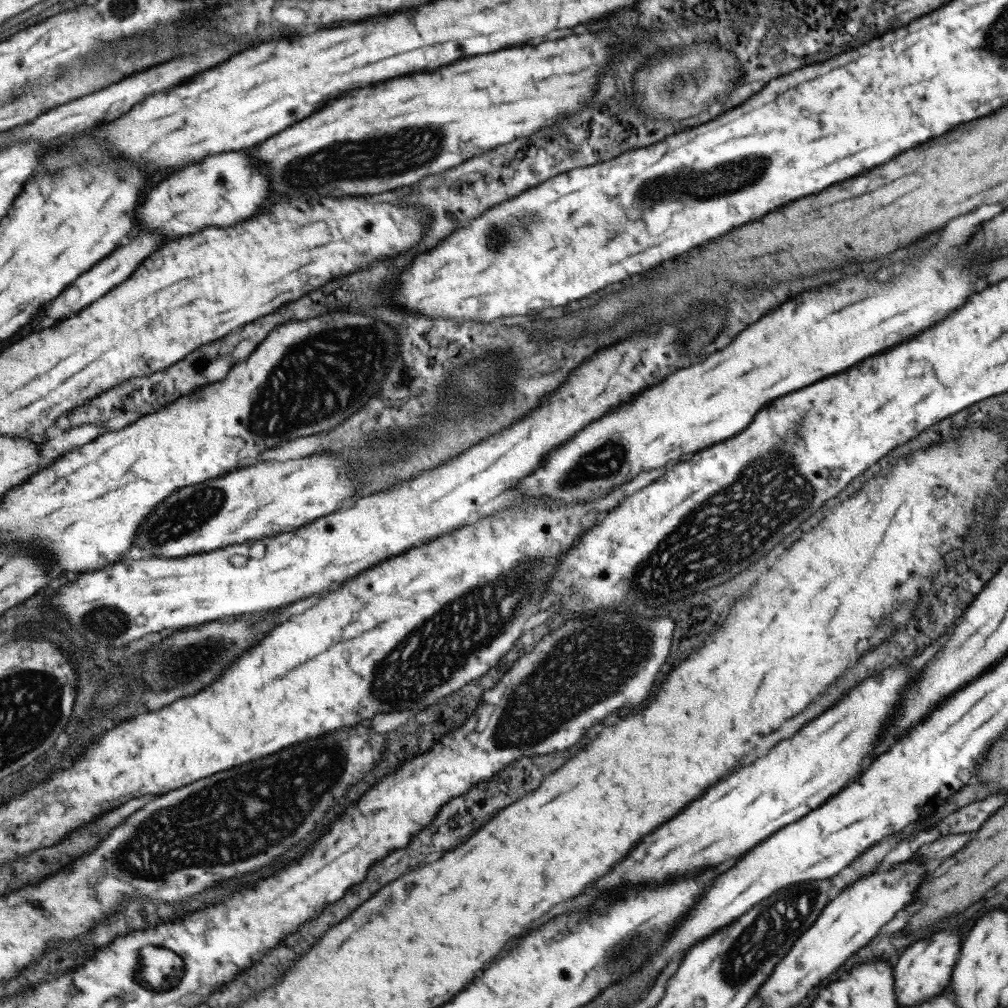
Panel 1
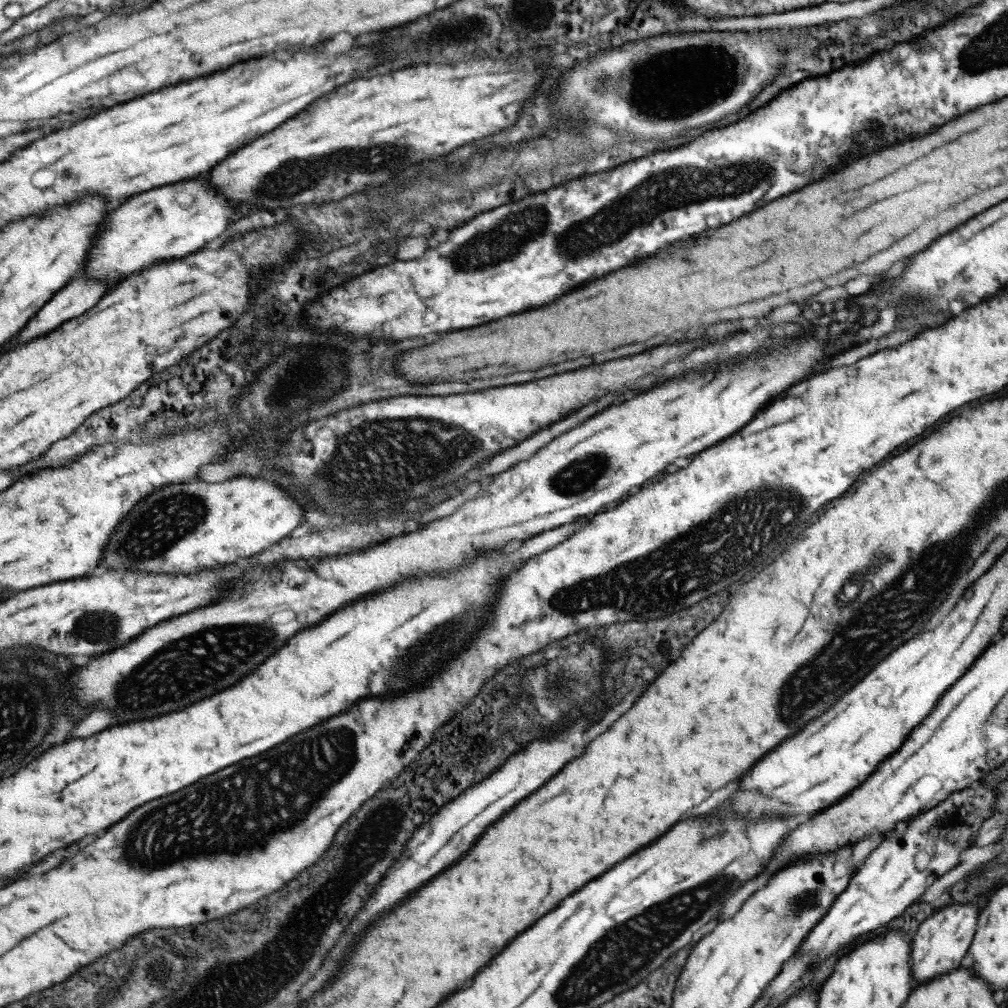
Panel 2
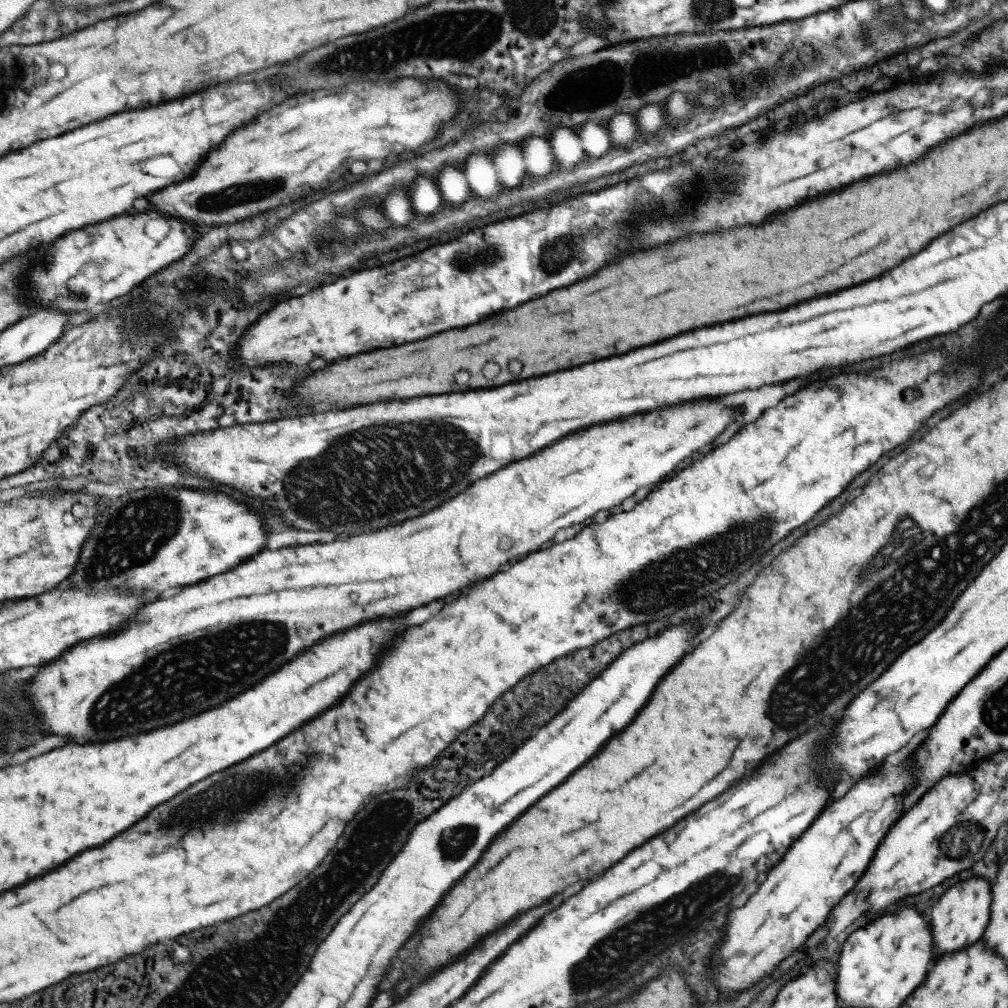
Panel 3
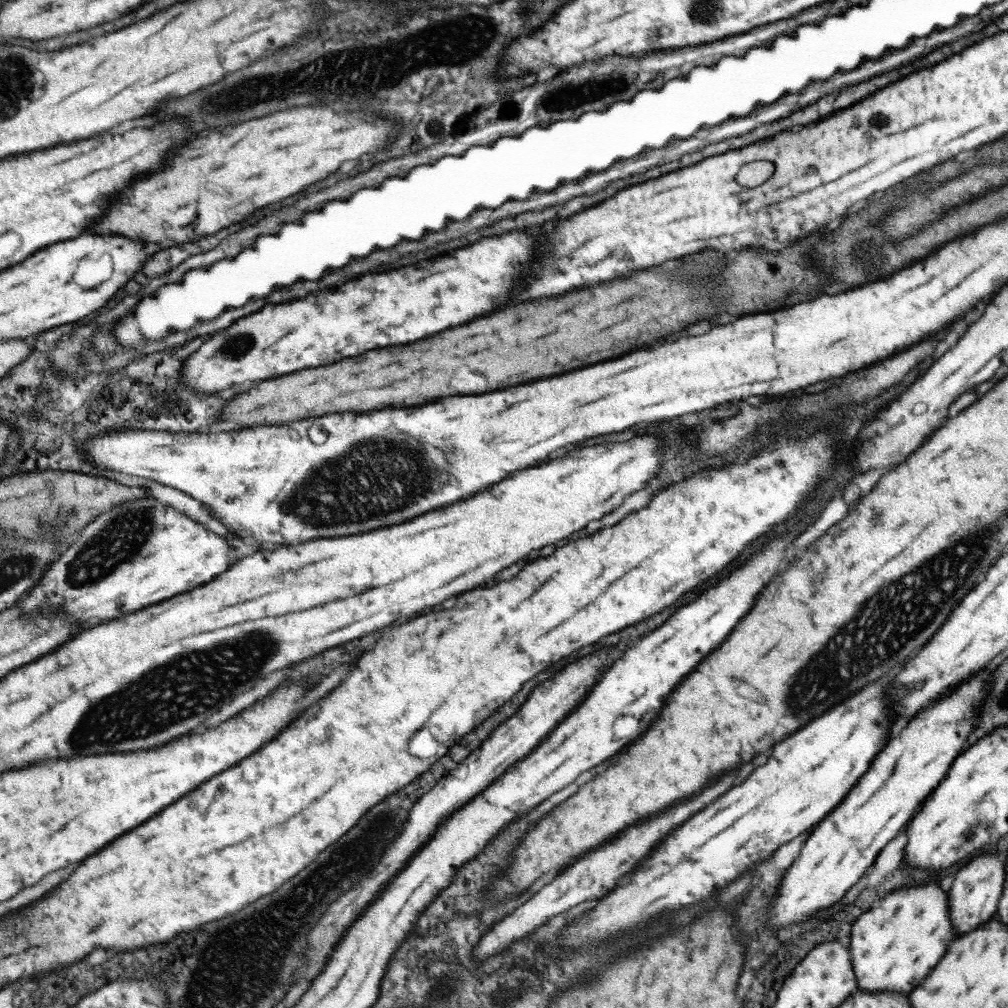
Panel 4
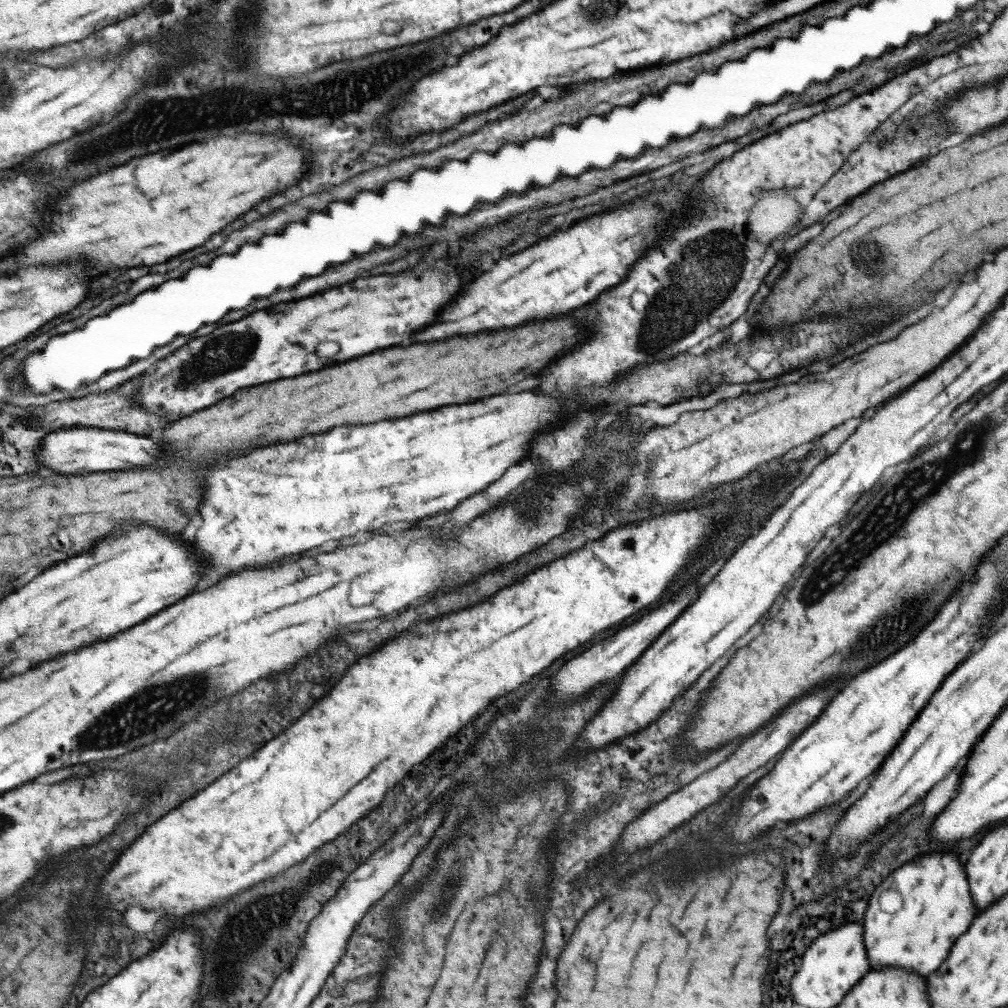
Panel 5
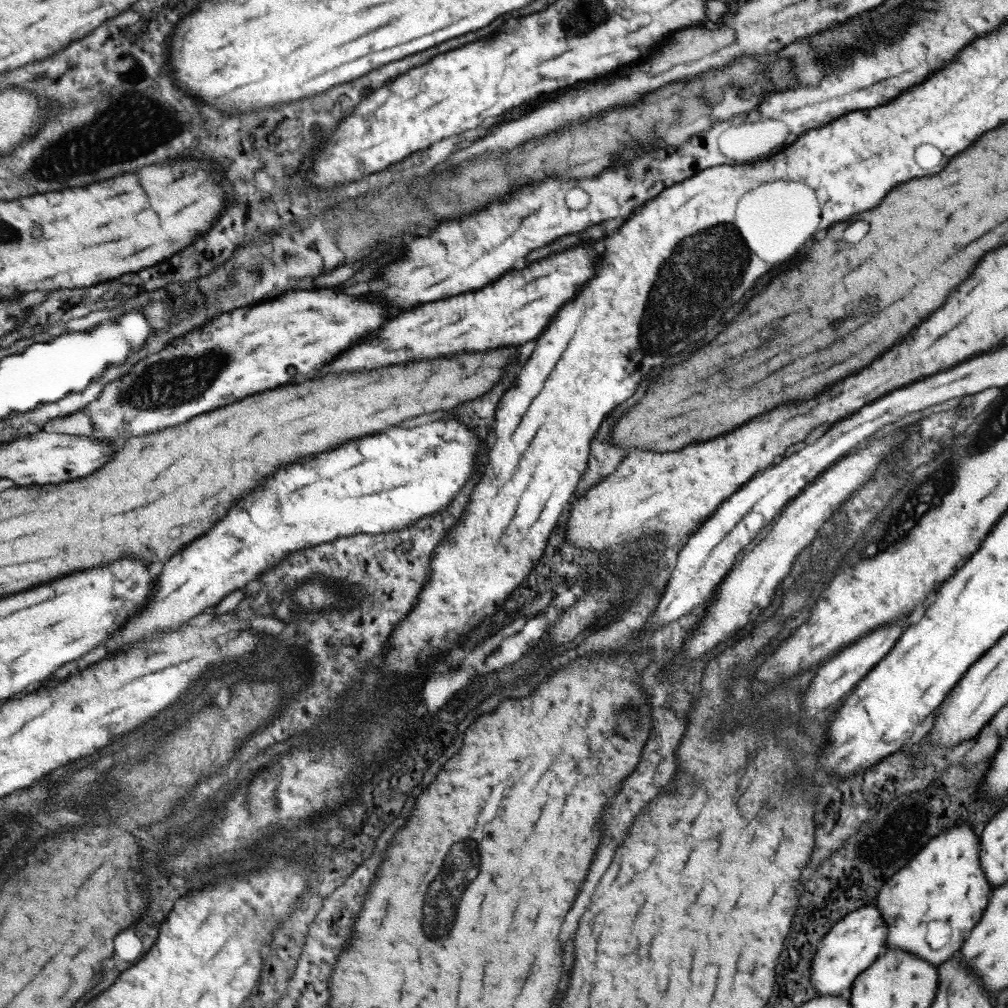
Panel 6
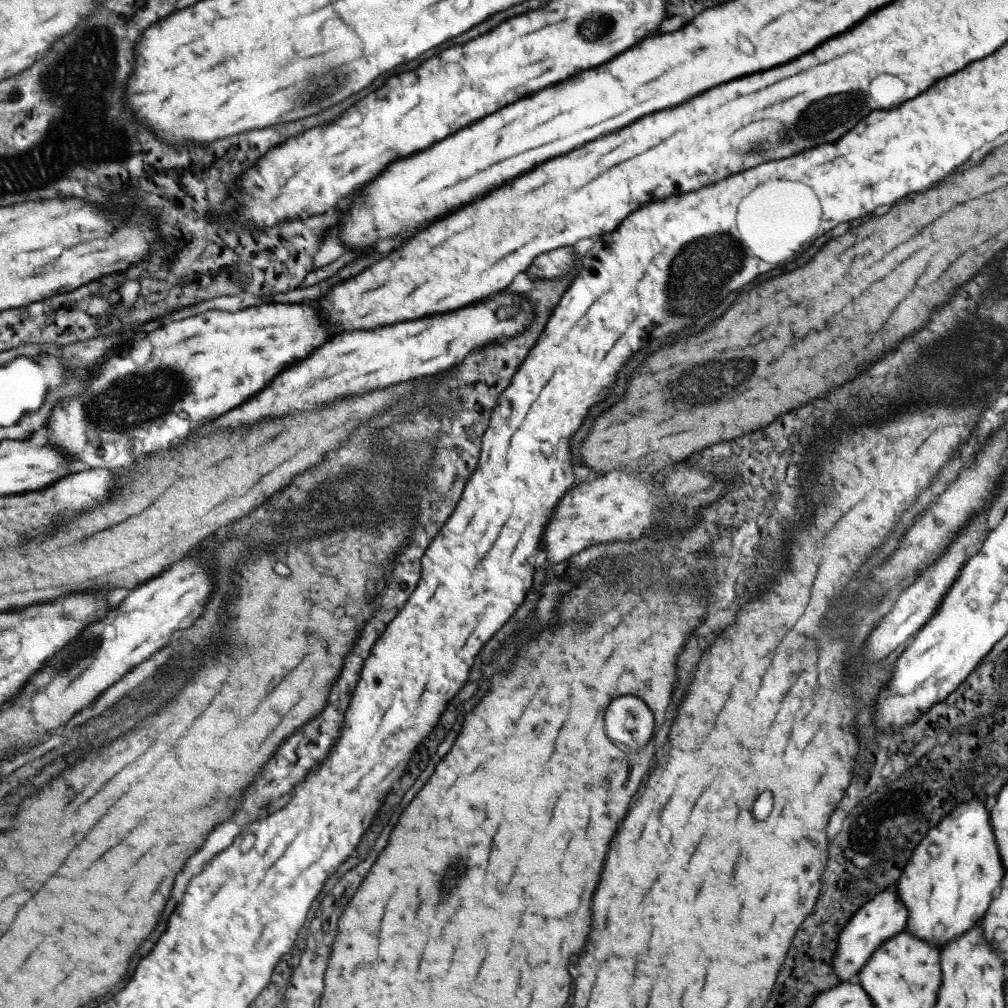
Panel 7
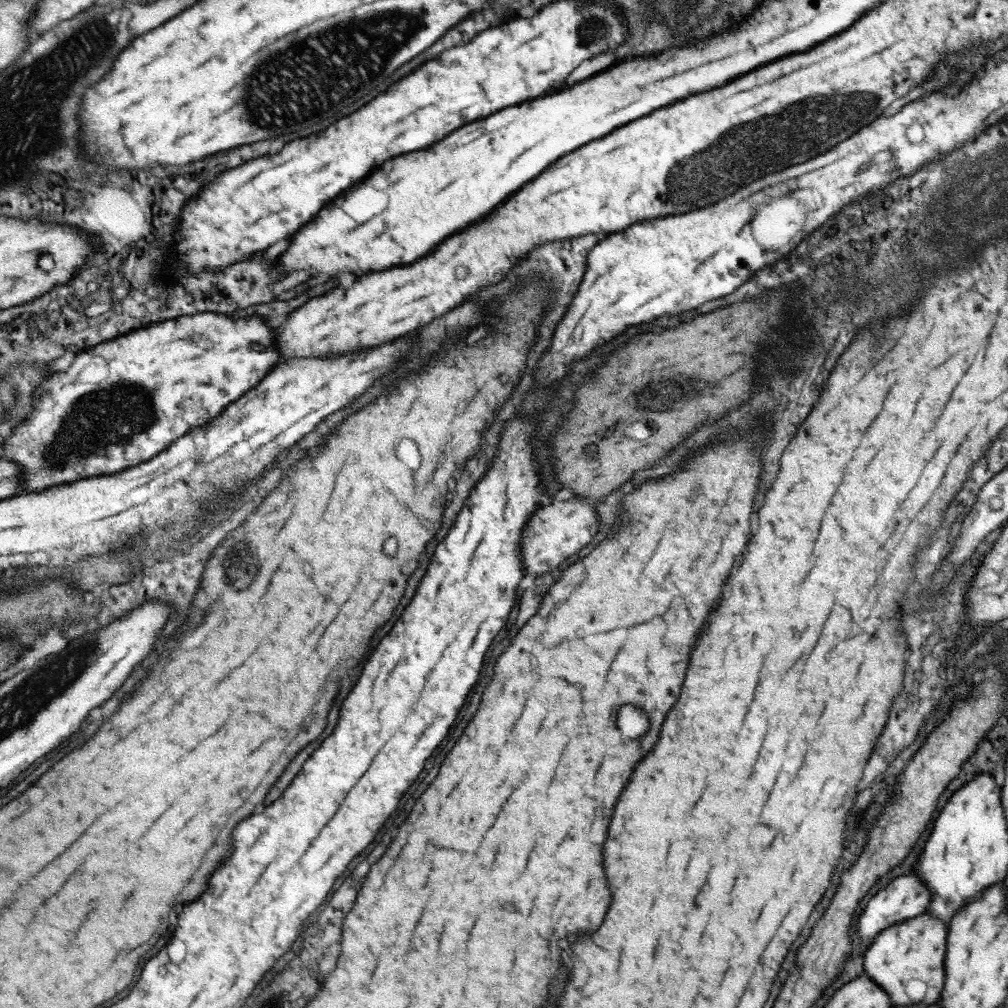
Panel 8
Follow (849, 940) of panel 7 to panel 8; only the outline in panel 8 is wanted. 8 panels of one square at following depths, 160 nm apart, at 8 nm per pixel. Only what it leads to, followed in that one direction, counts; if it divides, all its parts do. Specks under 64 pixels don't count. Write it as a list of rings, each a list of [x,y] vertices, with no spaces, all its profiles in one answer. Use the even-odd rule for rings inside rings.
[[[912,869],[909,871],[909,874],[891,880],[883,890],[878,890],[867,901],[867,905],[861,911],[861,915],[859,915],[857,920],[857,932],[861,940],[866,945],[867,943],[870,944],[873,938],[877,936],[877,933],[880,933],[884,928],[925,913],[926,908],[929,906],[931,895],[924,880],[920,879],[918,874]]]

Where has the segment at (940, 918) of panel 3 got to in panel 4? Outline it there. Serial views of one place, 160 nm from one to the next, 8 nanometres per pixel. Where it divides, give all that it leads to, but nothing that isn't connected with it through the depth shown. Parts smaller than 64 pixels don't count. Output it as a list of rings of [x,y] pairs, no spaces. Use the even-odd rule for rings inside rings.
[[[995,851],[992,853],[983,854],[981,852],[959,867],[947,891],[949,918],[957,934],[964,935],[972,931],[978,924],[988,921],[996,914],[997,901],[1003,890],[1005,853],[995,854]]]

